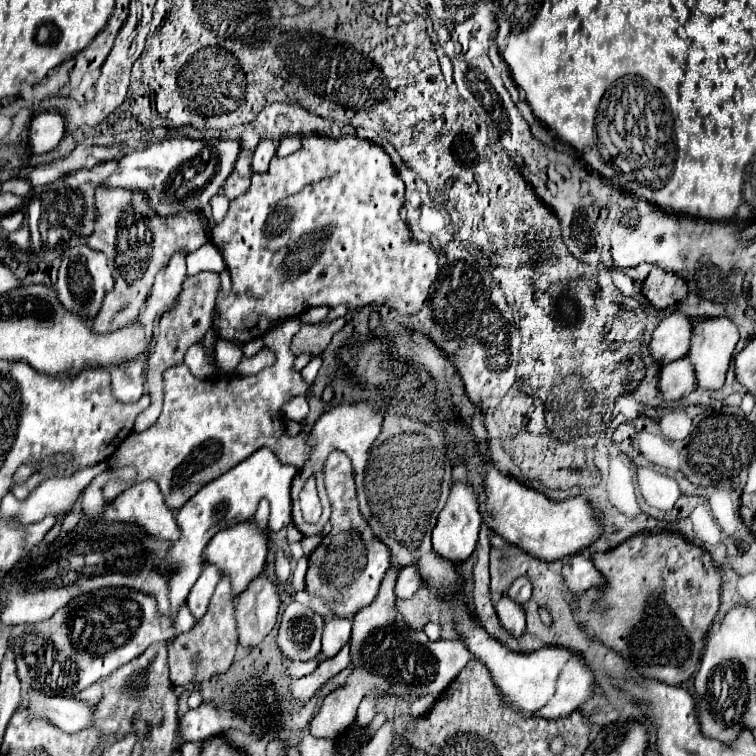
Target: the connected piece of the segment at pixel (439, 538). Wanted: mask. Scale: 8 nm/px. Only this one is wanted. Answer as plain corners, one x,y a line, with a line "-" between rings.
466,482
452,484
448,502
442,508
442,512
438,516
438,524
436,524
434,532
432,532
432,546
434,546
434,550
442,558
446,558
446,560
464,562
476,548
480,524
482,524
482,514
478,510
478,496
470,488
470,484
466,484

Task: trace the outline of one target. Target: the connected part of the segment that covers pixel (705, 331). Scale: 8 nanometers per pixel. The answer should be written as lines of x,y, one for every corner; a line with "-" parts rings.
722,316
722,318
704,318
704,320
696,322
688,358
692,360
692,364
696,368
696,384
700,388
718,390
724,386
726,370
728,370
736,342
738,342
738,326
732,320

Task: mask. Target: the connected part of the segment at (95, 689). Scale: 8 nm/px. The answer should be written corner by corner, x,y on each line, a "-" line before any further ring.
98,680
98,682
90,684
86,690
78,692
78,698
80,698
80,700
86,700
86,702
90,702
90,704
96,704
96,702
100,700
102,692
104,692
104,680

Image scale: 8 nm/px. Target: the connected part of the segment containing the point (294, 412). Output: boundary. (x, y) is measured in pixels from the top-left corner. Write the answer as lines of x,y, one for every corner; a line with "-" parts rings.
304,396
292,398
290,402
284,404
284,416
296,422
304,422
308,416
308,400

